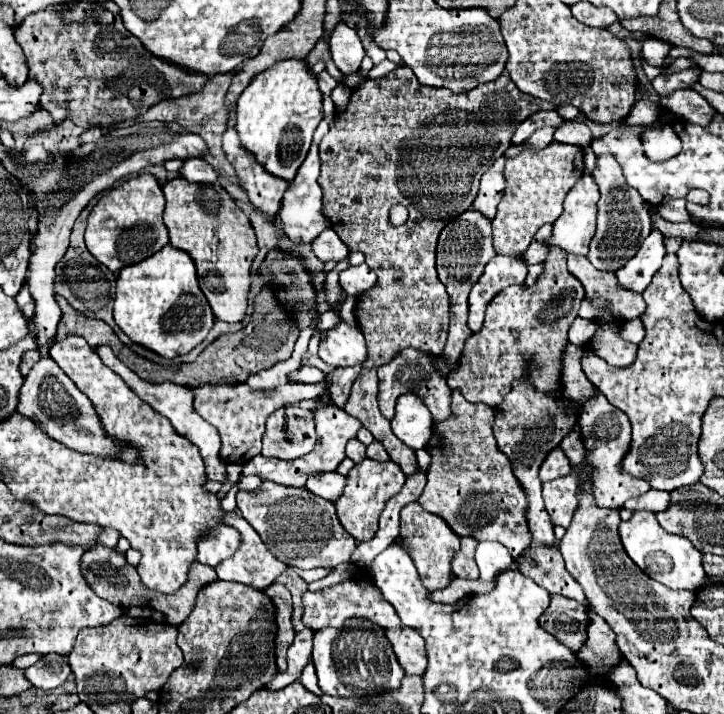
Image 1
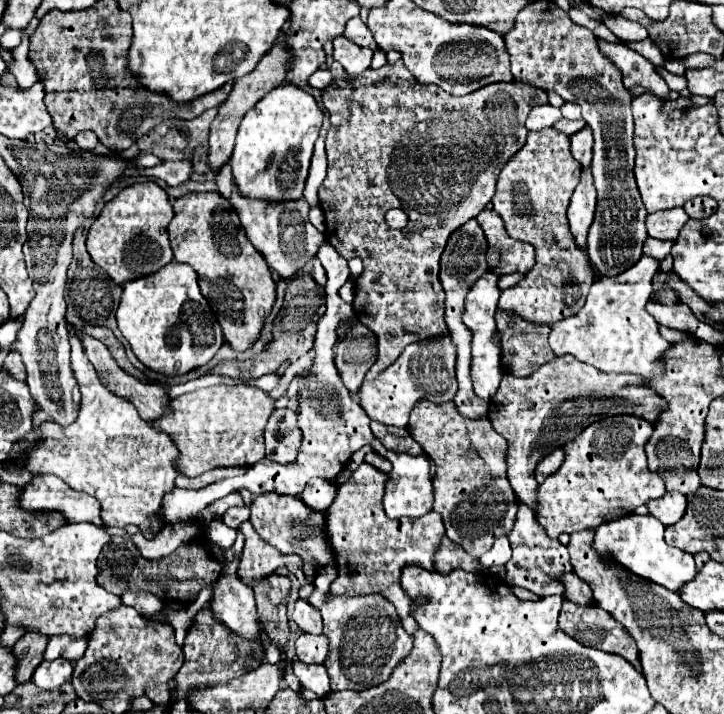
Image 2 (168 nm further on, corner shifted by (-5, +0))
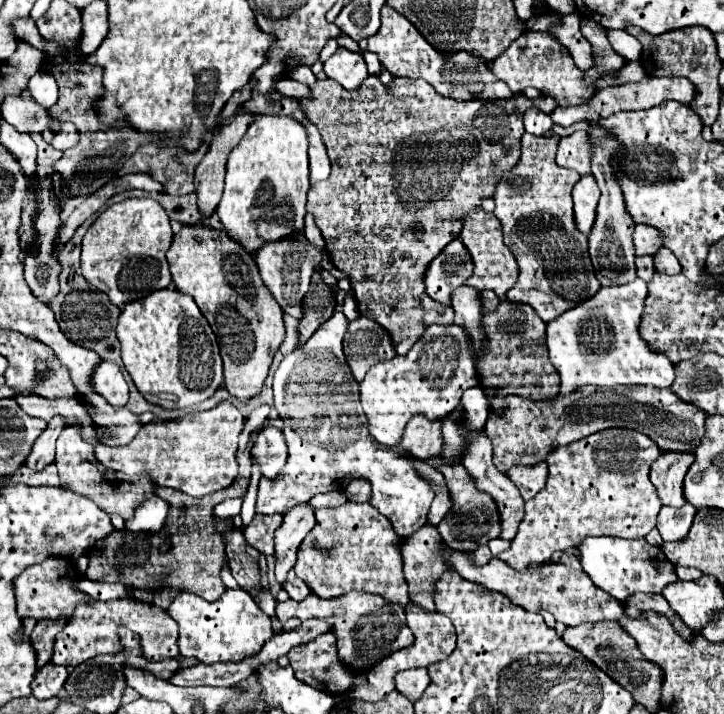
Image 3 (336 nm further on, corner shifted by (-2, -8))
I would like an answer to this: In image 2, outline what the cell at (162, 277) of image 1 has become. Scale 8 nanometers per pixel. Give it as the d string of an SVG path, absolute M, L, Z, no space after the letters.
M178 261L164 265L152 277L128 281L116 311L116 321L134 355L146 367L168 375L194 369L194 353L202 353L206 361L212 359L224 341L220 323L198 289L196 271Z

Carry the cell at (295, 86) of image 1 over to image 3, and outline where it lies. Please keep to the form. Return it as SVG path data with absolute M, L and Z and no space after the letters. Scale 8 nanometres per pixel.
M261 115L255 117L241 143L231 151L227 161L225 191L217 207L217 215L225 233L229 233L229 237L233 237L233 241L237 241L251 255L257 253L257 249L261 249L261 245L269 241L281 241L293 237L297 231L303 231L303 219L307 215L307 191L311 187L307 145L307 131L301 123L283 115Z

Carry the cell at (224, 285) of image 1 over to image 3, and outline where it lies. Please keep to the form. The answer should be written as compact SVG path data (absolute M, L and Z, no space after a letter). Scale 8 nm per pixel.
M199 225L199 227L183 227L173 237L171 249L167 251L167 261L171 267L175 289L195 299L201 313L209 321L213 333L217 335L225 367L225 389L241 403L247 403L249 399L257 397L269 373L273 355L277 353L277 349L285 339L285 325L283 325L283 311L277 305L277 301L273 301L273 295L265 289L265 283L257 273L253 257L239 243L229 239L227 233L211 231L209 227Z

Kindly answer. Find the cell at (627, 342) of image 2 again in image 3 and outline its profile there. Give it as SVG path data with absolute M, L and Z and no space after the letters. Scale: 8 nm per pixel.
M635 279L627 285L601 287L591 299L547 323L549 359L561 377L559 395L565 397L585 385L671 387L675 377L673 363L663 353L651 353L647 343L639 337L645 297L647 285L643 279Z

